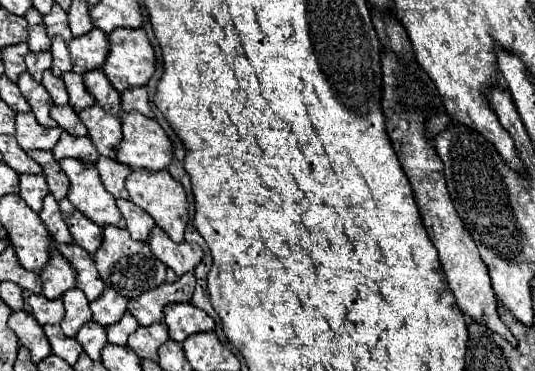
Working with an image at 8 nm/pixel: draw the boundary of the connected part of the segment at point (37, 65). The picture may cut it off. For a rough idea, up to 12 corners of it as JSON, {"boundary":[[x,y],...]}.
{"boundary":[[29,51],[27,71],[35,81],[51,67],[51,51]]}

